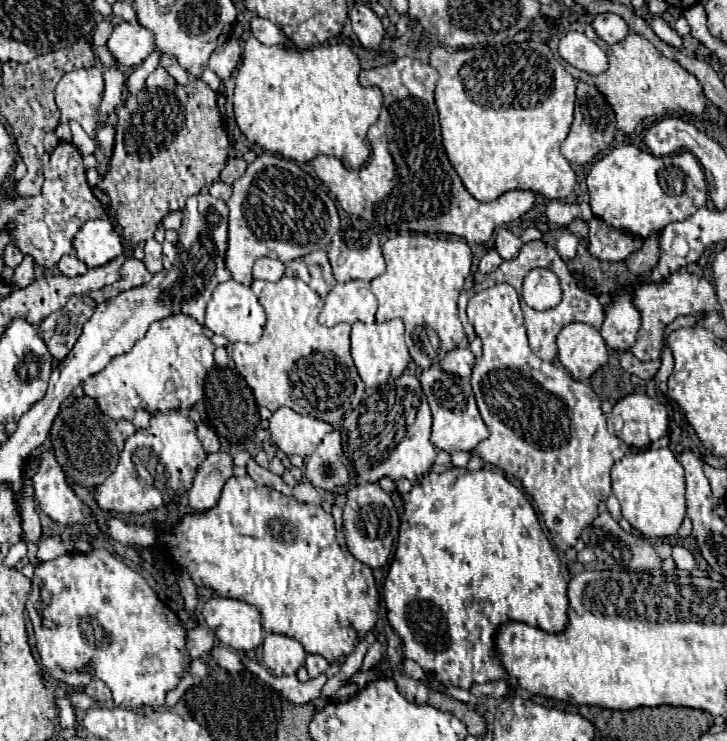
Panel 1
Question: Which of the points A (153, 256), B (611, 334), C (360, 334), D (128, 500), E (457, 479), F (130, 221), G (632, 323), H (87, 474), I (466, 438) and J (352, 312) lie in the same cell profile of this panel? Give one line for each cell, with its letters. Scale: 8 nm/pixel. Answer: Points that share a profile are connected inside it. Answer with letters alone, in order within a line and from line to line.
A
B G
C
D
E
F
H
I
J

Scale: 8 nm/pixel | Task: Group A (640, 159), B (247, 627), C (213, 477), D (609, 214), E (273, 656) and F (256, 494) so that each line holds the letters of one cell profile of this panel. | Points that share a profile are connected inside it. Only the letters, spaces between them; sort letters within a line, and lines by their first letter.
A D
B
C
E
F

